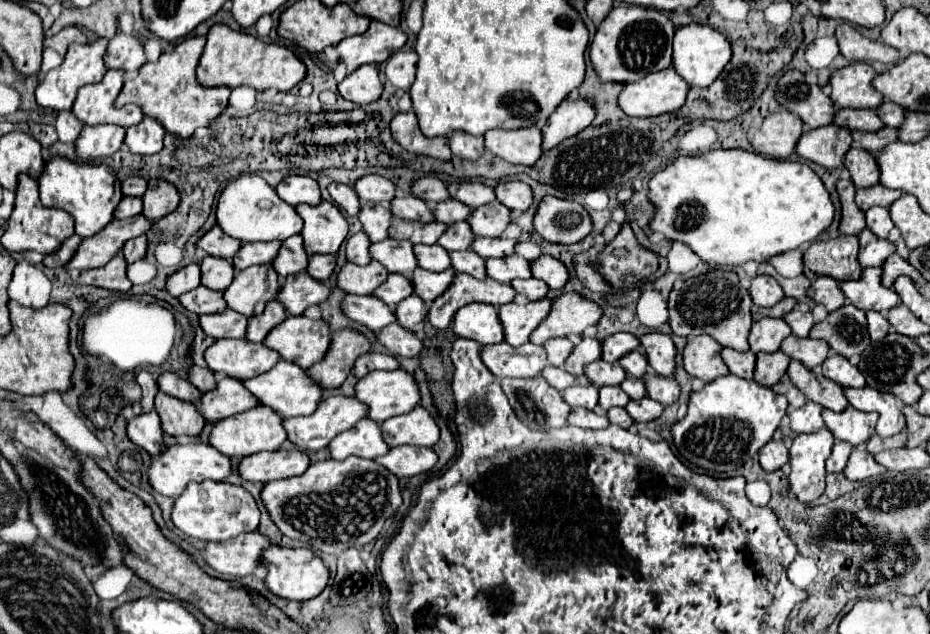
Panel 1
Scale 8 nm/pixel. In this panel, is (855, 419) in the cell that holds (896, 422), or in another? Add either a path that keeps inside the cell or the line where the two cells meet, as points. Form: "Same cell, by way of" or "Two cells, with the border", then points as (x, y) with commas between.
Two cells, with the border (849, 405), (852, 405), (854, 408), (857, 408), (858, 410), (863, 410), (864, 412), (879, 414), (878, 423), (876, 426), (876, 433)

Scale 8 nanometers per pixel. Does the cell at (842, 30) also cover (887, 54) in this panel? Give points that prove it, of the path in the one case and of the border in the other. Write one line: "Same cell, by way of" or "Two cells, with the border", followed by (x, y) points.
Same cell, by way of (862, 44)

